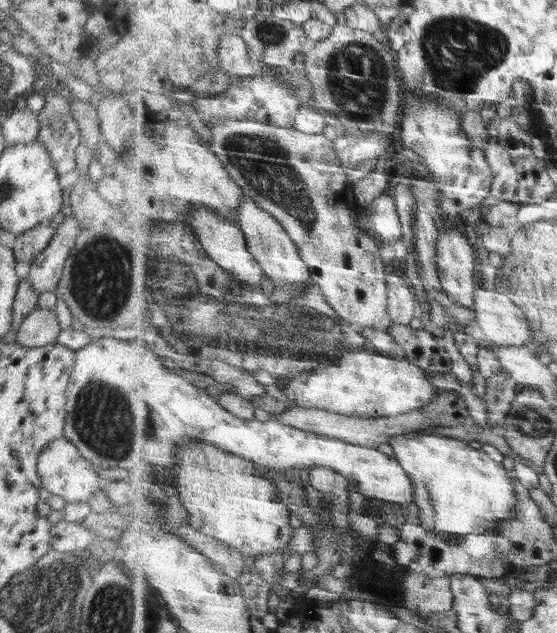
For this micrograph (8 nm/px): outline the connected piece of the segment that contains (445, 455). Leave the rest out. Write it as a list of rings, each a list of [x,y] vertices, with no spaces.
[[[416,432],[400,433],[393,436],[389,444],[395,450],[395,458],[403,464],[416,483],[415,502],[421,510],[421,524],[429,529],[459,538],[469,534],[488,535],[494,534],[505,520],[519,516],[519,496],[515,478],[504,468],[503,463],[496,462],[488,452],[473,448],[466,441],[431,433],[422,435],[416,435]]]

